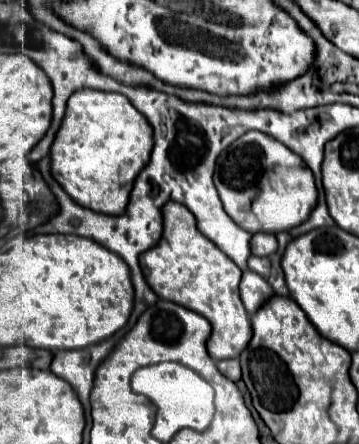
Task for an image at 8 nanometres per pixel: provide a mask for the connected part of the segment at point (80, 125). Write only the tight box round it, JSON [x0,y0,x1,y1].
[50,90,154,214]

